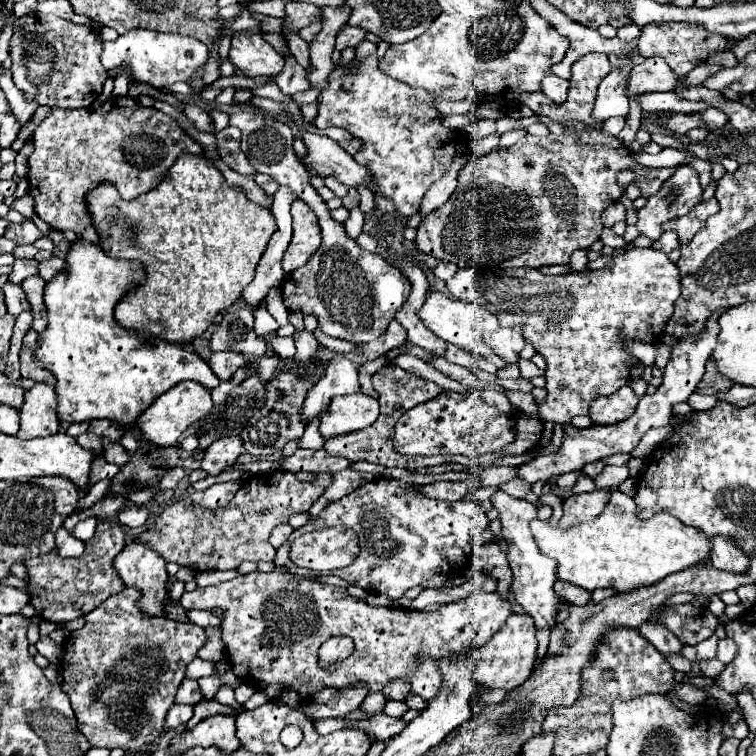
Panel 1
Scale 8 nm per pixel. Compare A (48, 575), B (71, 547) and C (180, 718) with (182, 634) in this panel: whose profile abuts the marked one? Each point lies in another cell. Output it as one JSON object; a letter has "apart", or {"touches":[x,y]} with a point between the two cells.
{"A":{"touches":[104,600]},"B":"apart","C":{"touches":[166,715]}}

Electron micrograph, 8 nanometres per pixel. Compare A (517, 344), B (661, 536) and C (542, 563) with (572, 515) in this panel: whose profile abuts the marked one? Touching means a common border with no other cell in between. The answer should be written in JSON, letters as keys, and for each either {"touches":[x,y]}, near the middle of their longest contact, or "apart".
{"A":"apart","B":{"touches":[588,520]},"C":"apart"}

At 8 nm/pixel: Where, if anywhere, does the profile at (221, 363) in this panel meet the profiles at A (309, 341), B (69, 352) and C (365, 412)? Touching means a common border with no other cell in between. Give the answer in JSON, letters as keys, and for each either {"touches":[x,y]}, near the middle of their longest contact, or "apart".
{"A":"apart","B":{"touches":[213,372]},"C":"apart"}

